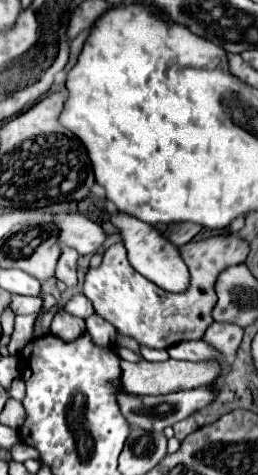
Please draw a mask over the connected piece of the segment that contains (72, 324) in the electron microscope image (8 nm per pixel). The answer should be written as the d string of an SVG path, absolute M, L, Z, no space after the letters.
M63 307L57 309L51 321L51 333L63 341L75 341L85 331L85 321L81 317L69 315Z

